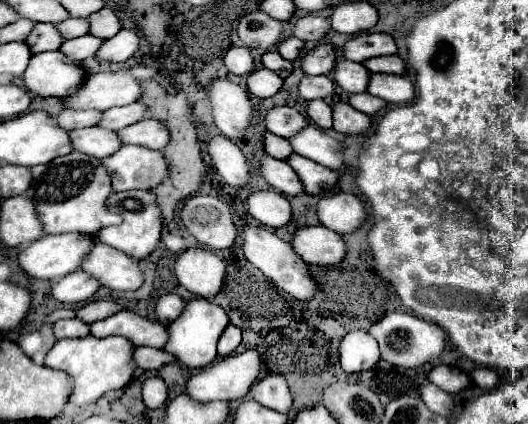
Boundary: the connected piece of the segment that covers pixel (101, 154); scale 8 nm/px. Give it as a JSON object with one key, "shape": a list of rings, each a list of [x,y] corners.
{"shape":[[[86,127],[86,129],[74,129],[70,131],[70,139],[74,149],[104,159],[114,155],[120,147],[122,141],[118,141],[118,133],[110,131],[110,129],[102,129],[102,127]]]}

